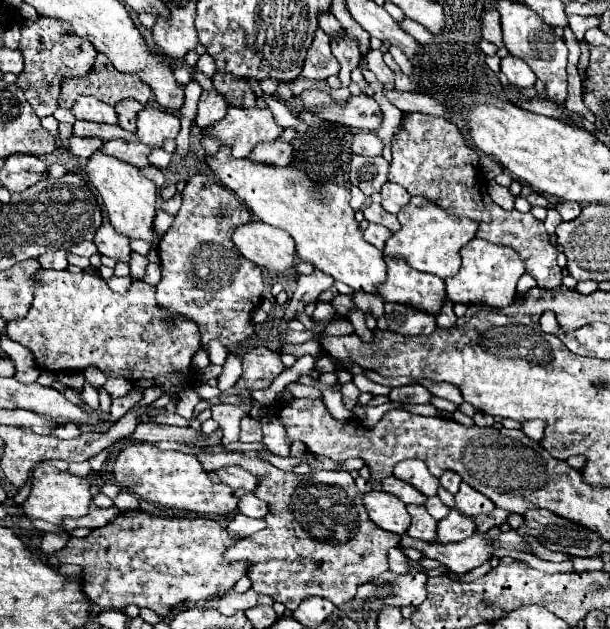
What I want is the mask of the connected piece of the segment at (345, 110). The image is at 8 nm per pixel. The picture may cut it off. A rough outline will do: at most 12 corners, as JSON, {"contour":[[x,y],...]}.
{"contour":[[364,94],[308,112],[328,122],[376,130],[380,106]]}

